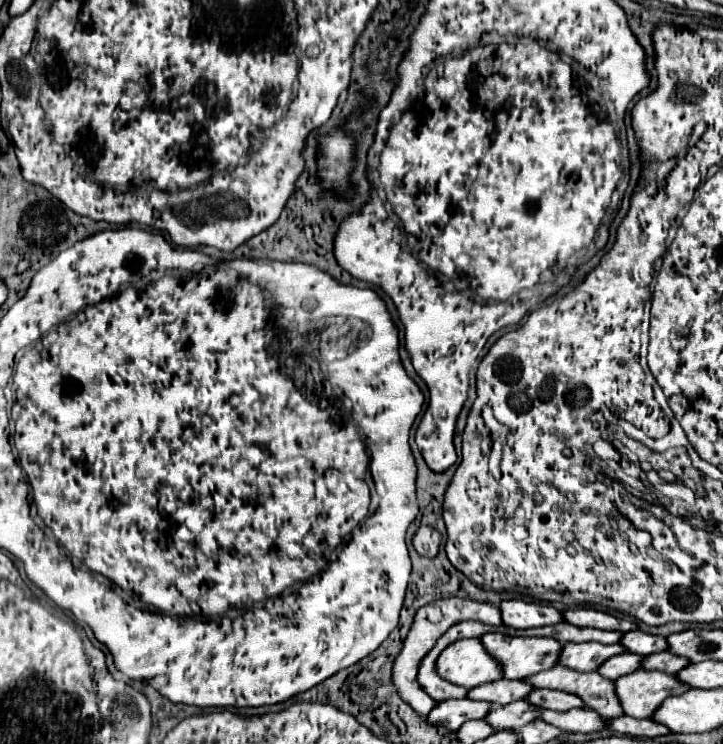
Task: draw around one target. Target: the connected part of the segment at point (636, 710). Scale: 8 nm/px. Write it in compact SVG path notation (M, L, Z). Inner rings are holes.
M635 671L627 677L613 681L615 695L623 705L623 713L635 719L647 719L653 711L671 695L687 691L689 687L681 681L675 681L673 675L655 673L655 671Z

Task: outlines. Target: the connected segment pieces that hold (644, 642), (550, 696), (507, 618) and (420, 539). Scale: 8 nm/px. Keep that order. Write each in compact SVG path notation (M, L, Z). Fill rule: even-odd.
M627 631L627 633L623 633L623 641L619 641L619 643L623 647L627 647L629 653L635 653L635 655L649 655L649 653L667 649L665 637L649 635L643 631Z
M535 689L535 693L531 693L531 697L527 699L537 701L539 707L553 709L553 711L569 711L573 707L585 707L579 697L563 691L553 691L553 689ZM539 695L541 695L541 701L539 701Z
M507 599L499 605L503 625L515 629L529 629L529 627L543 627L543 625L557 625L563 621L561 613L543 603L529 603L521 599Z
M419 527L413 535L413 547L423 557L435 557L439 549L439 533L433 527Z

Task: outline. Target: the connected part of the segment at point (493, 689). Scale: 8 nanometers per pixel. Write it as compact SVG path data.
M501 679L501 681L491 681L487 685L479 685L475 689L469 689L467 697L477 699L477 701L487 701L493 705L507 705L507 703L523 699L531 691L533 691L533 687L523 681Z

